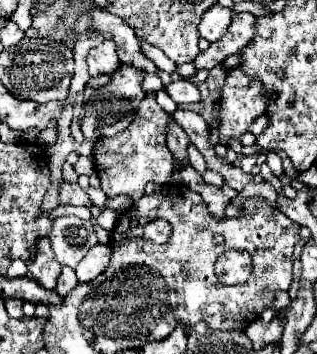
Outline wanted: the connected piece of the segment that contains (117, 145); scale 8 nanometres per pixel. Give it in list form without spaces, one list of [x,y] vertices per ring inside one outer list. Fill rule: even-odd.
[[[146,94],[140,104],[142,116],[138,116],[122,134],[112,138],[98,138],[94,148],[94,164],[96,174],[100,178],[100,188],[108,198],[118,194],[136,196],[136,200],[144,194],[144,186],[148,182],[168,184],[172,178],[172,154],[166,146],[166,122],[172,118],[158,104],[154,94]]]

